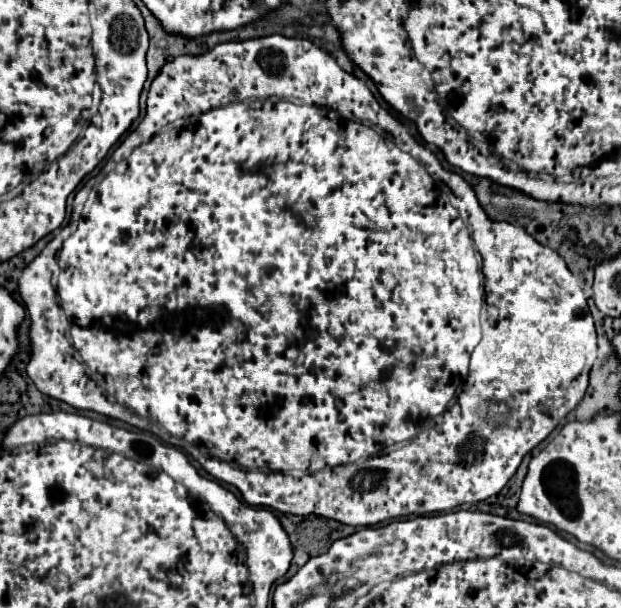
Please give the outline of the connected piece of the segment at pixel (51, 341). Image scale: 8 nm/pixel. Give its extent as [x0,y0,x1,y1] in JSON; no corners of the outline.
[19,35,597,527]

